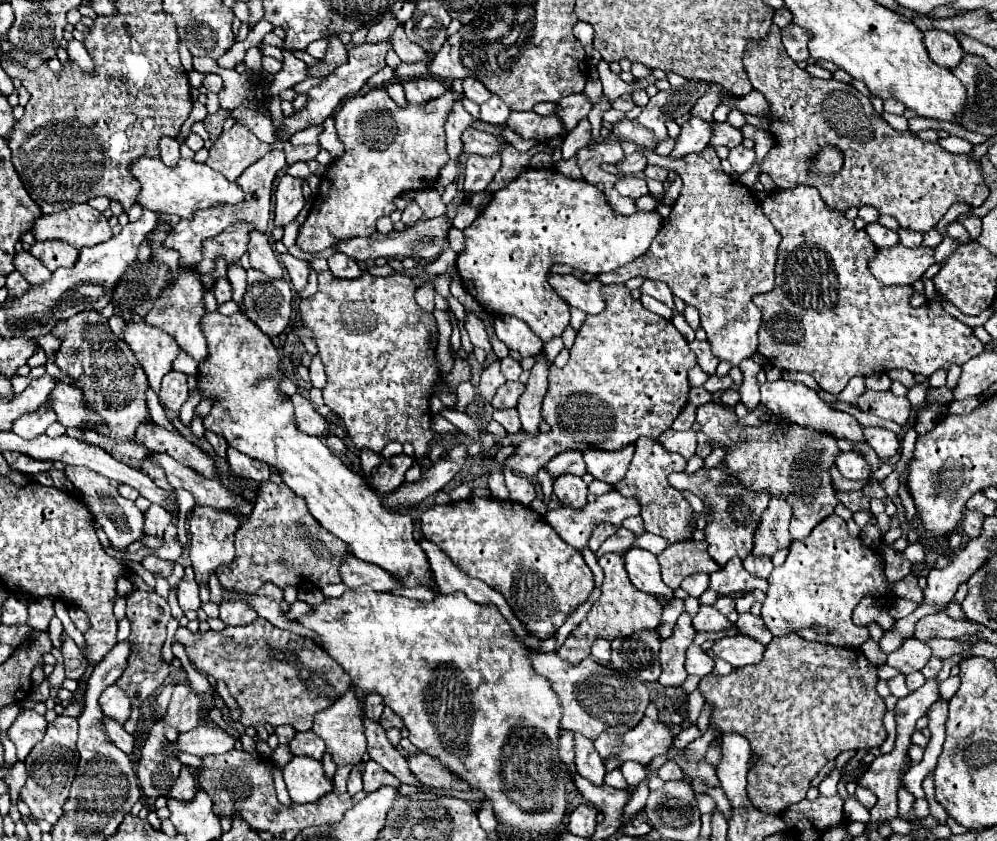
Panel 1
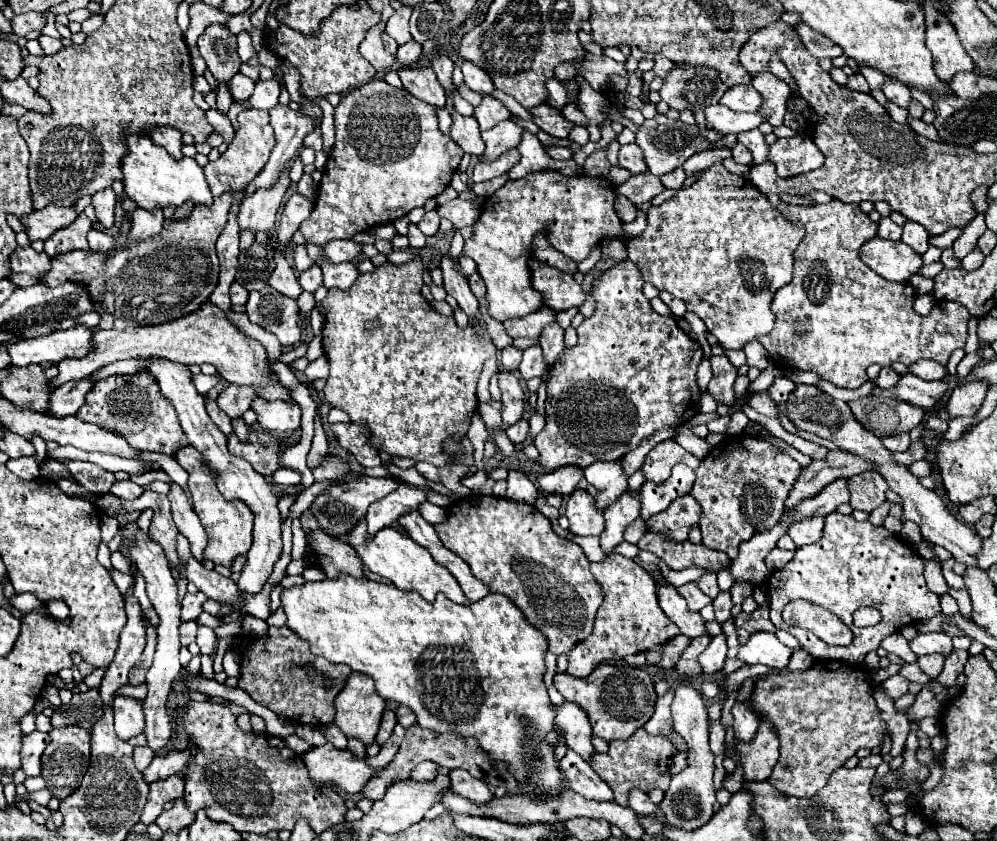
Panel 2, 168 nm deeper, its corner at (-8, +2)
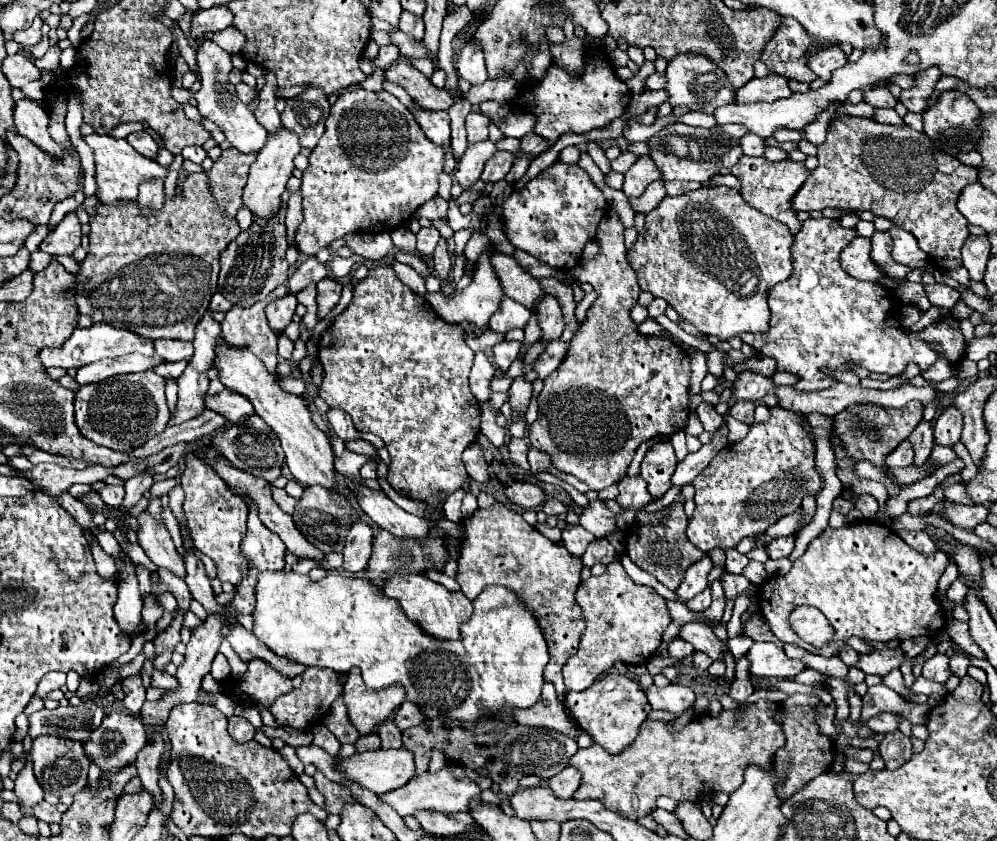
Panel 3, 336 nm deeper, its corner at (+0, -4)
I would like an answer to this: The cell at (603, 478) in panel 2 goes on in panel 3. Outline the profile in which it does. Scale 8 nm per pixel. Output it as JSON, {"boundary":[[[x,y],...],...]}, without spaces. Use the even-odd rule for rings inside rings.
{"boundary":[[[601,499],[593,501],[587,509],[583,509],[581,525],[593,533],[597,539],[605,539],[617,531],[617,519],[615,515],[603,505]]]}

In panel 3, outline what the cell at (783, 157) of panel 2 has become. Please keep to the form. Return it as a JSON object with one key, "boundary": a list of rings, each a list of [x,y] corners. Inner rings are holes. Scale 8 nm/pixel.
{"boundary":[[[743,155],[737,161],[737,165],[731,167],[731,175],[735,175],[739,179],[739,183],[741,183],[739,193],[751,207],[785,223],[793,235],[801,229],[801,221],[797,219],[797,213],[793,211],[793,207],[789,207],[789,199],[793,199],[793,195],[801,189],[801,185],[809,177],[803,163],[795,163],[791,159],[781,161],[781,163],[773,163],[773,161],[767,161],[765,157],[745,157]]]}

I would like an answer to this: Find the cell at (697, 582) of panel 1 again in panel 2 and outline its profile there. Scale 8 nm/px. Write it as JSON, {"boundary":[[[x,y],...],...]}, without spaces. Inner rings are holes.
{"boundary":[[[705,573],[705,575],[701,575],[701,577],[697,579],[697,587],[699,587],[705,595],[709,595],[711,599],[715,599],[717,593],[719,593],[717,575],[715,575],[715,573]]]}

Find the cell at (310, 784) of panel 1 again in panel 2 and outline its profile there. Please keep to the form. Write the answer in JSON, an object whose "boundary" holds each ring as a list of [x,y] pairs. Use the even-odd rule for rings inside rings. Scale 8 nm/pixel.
{"boundary":[[[331,743],[309,749],[301,759],[305,761],[309,777],[313,777],[317,789],[335,785],[345,793],[355,795],[375,775],[363,759],[353,757],[347,749],[335,749]]]}

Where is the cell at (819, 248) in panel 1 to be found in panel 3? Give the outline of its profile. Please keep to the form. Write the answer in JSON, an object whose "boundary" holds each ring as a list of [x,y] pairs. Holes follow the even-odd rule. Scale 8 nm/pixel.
{"boundary":[[[807,219],[791,247],[793,273],[769,291],[769,331],[765,335],[739,335],[757,353],[775,357],[777,371],[799,375],[801,381],[793,385],[799,391],[819,391],[837,383],[823,373],[825,367],[851,369],[851,365],[861,365],[869,371],[897,375],[907,363],[929,369],[939,357],[931,349],[933,343],[941,345],[941,355],[949,361],[959,361],[965,353],[961,331],[949,327],[945,321],[935,321],[919,333],[885,327],[885,319],[897,303],[895,295],[881,283],[853,279],[839,265],[839,253],[853,237],[857,237],[855,229],[843,229],[837,219]]]}

